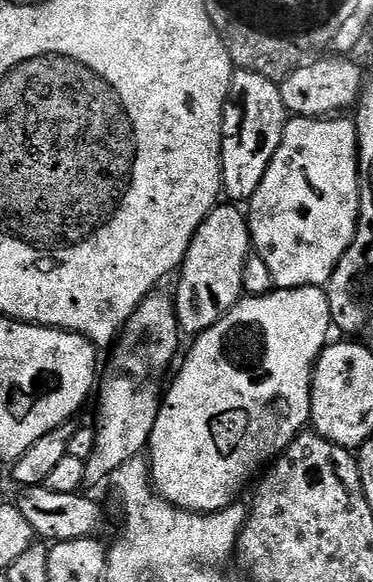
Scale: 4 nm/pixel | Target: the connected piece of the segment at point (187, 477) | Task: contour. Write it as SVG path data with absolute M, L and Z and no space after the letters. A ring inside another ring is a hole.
M273 292L245 297L234 304L230 312L226 312L203 334L195 335L192 351L180 370L180 375L172 382L172 391L165 393L162 398L160 415L156 421L156 430L152 434L150 443L150 465L152 467L152 485L167 502L172 502L184 510L197 512L211 512L214 510L229 509L230 504L237 501L236 493L244 486L244 478L252 474L252 470L261 469L260 462L271 464L285 446L292 443L292 439L302 433L300 422L307 423L310 418L310 375L316 369L316 359L324 351L326 339L324 333L333 329L330 316L330 304L325 295L320 292Z

